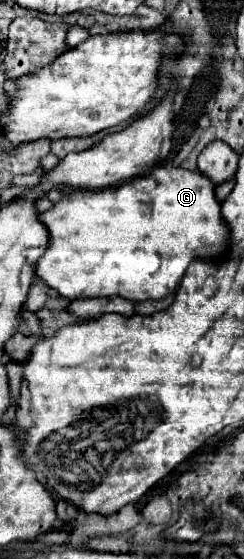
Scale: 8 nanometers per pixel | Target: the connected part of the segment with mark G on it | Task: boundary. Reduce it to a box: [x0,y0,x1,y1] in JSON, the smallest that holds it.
[36,167,228,301]

